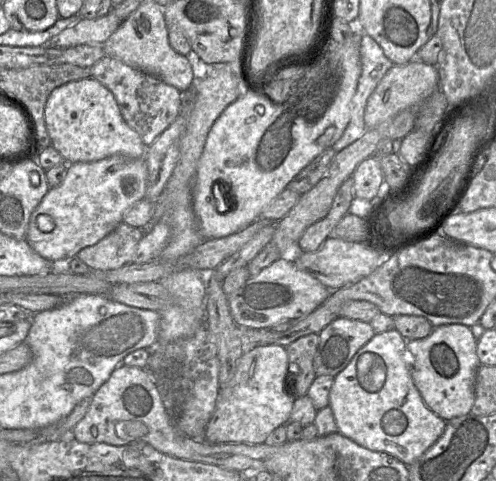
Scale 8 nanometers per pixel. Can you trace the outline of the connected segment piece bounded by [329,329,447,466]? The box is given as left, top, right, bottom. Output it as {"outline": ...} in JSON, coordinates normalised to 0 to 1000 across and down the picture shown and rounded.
{"outline":[[[798,686],[756,694],[726,723],[704,757],[673,784],[663,817],[681,900],[756,940],[776,940],[817,967],[829,967],[891,904],[899,875],[855,838],[829,784],[819,707]]]}

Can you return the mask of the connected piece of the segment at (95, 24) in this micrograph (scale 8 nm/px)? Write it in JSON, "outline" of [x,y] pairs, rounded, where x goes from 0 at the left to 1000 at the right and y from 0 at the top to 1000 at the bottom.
{"outline":[[[224,21],[194,40],[165,40],[147,56],[127,62],[87,98],[135,100],[155,94],[206,94],[244,52],[246,42]]]}

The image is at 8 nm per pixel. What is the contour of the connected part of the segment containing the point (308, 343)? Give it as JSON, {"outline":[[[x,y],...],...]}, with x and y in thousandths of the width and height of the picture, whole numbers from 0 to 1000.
{"outline":[[[643,694],[611,699],[577,721],[581,736],[583,807],[593,825],[609,825],[637,786],[633,742],[641,726]]]}

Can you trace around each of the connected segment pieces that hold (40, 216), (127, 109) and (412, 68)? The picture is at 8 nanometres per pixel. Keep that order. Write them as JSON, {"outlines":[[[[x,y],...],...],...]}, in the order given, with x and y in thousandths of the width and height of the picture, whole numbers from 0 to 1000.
{"outlines":[[[[230,322],[190,337],[153,337],[137,341],[135,360],[127,378],[109,391],[101,391],[97,401],[85,414],[75,432],[65,441],[56,466],[50,501],[63,516],[89,538],[111,545],[129,538],[145,538],[155,532],[157,524],[167,516],[185,511],[224,484],[248,462],[248,451],[264,426],[292,412],[298,374],[298,353],[290,328],[266,331],[254,324]]],[[[212,114],[181,139],[183,160],[218,183],[232,202],[252,254],[304,304],[363,235],[369,193],[323,162]]],[[[845,123],[810,135],[792,135],[742,204],[734,235],[740,266],[762,262],[819,225],[845,222],[883,185],[883,173],[885,152],[875,135]]]]}

